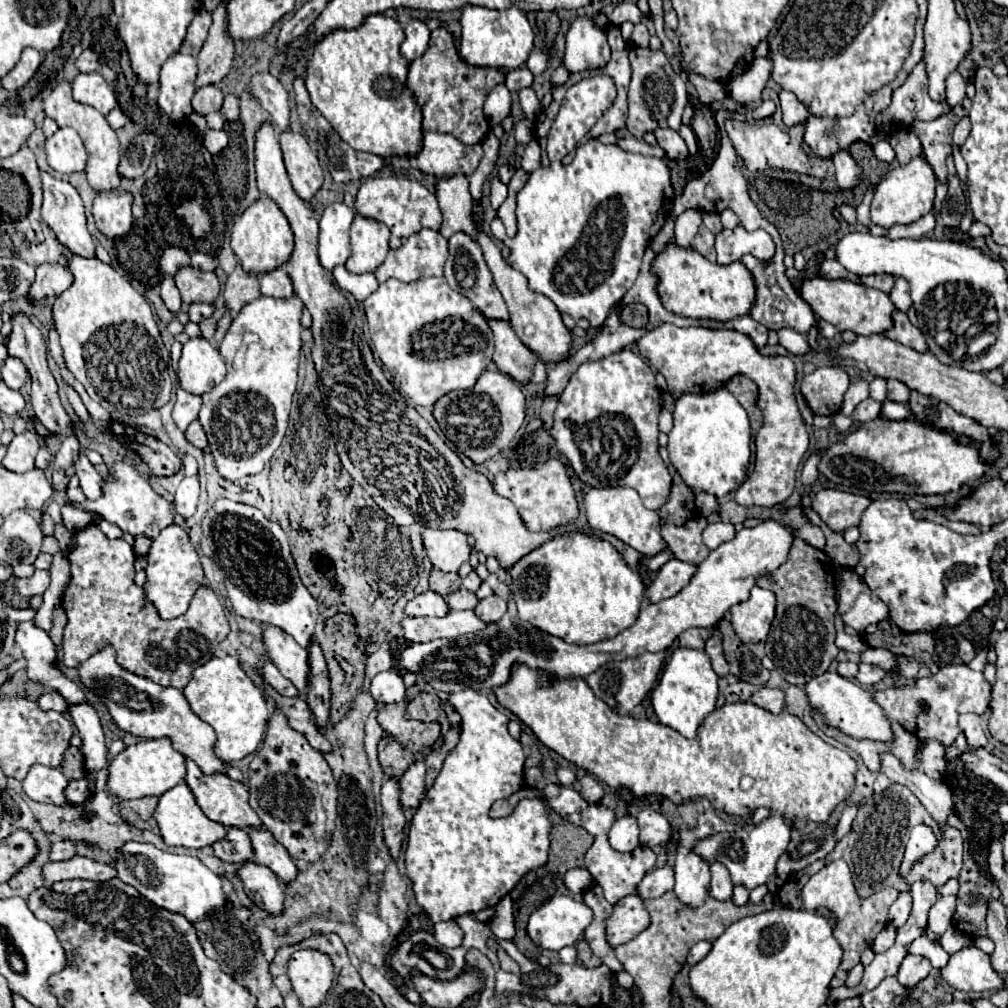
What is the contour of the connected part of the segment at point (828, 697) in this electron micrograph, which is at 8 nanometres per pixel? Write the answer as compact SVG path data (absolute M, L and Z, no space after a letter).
M824 672L822 676L812 678L806 686L804 692L808 696L810 708L820 712L826 720L828 726L840 730L842 734L854 738L854 740L880 740L880 742L888 742L892 744L892 740L896 740L892 736L892 722L888 720L888 716L884 716L884 710L880 708L880 704L876 704L876 700L872 698L870 690L862 688L860 684L842 678L836 672Z

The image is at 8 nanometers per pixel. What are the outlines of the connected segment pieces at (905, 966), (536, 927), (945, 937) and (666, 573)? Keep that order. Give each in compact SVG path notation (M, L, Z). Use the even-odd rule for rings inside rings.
M906 956L900 964L900 970L898 970L898 982L906 988L918 984L920 980L924 980L928 974L932 972L932 964L928 958L924 956Z
M554 896L530 916L528 936L540 948L562 950L576 944L590 922L592 910L584 902L572 896Z
M948 928L944 934L942 934L942 948L948 952L948 954L956 954L960 952L960 948L966 948L970 944L970 938L964 936L958 928Z
M668 560L660 572L658 578L650 584L648 588L648 600L650 602L660 602L664 598L672 598L676 596L684 586L688 586L688 582L692 580L692 576L696 574L696 564L688 564L682 560Z

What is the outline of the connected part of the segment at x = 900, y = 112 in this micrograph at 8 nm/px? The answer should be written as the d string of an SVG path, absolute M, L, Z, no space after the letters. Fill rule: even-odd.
M916 64L914 70L908 74L906 82L894 90L890 106L886 106L878 114L878 128L886 134L898 126L910 126L914 118L920 120L936 120L948 114L952 108L944 102L934 102L928 96L928 78L924 64Z

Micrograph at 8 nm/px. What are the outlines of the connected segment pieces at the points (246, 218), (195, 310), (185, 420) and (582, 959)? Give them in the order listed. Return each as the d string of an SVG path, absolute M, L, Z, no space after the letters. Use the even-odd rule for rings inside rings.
M268 196L258 198L242 212L242 216L234 222L230 240L232 240L232 250L240 260L242 268L254 274L264 274L282 266L290 258L294 248L294 234L290 230L290 224L284 212L280 212L280 206Z
M196 302L196 304L190 304L190 308L188 308L188 316L190 316L190 322L200 322L202 318L206 318L206 316L210 316L214 312L214 308L210 306L210 304L200 304L200 302Z
M178 386L178 400L176 400L172 418L174 418L174 422L178 424L180 430L186 430L188 424L190 424L192 420L196 420L198 412L200 412L200 400L202 400L202 396L184 392L184 390Z
M580 940L580 942L576 944L576 948L578 948L578 958L576 958L576 962L578 962L580 966L594 968L594 966L600 966L600 964L602 964L602 960L588 948L588 942L586 942L586 940Z

